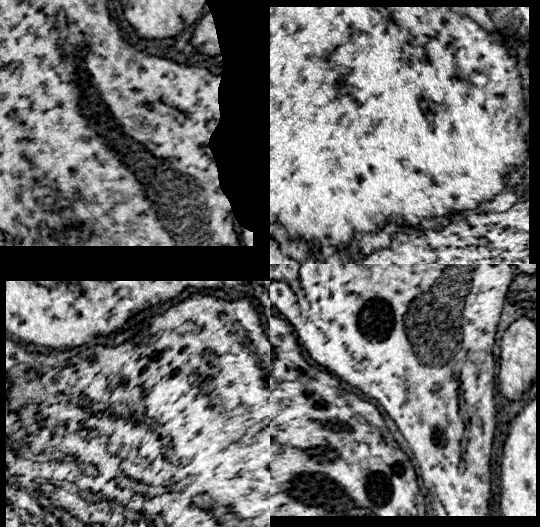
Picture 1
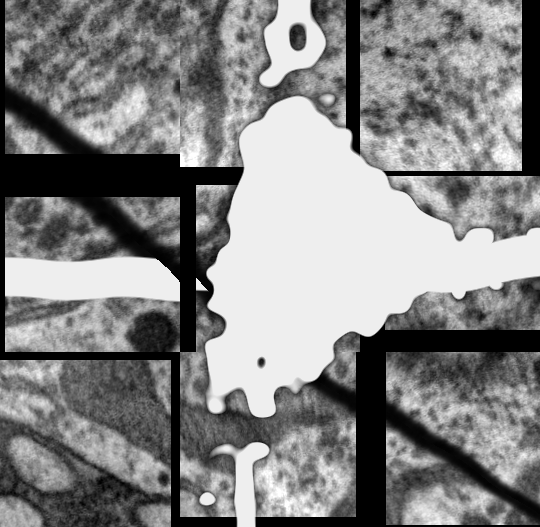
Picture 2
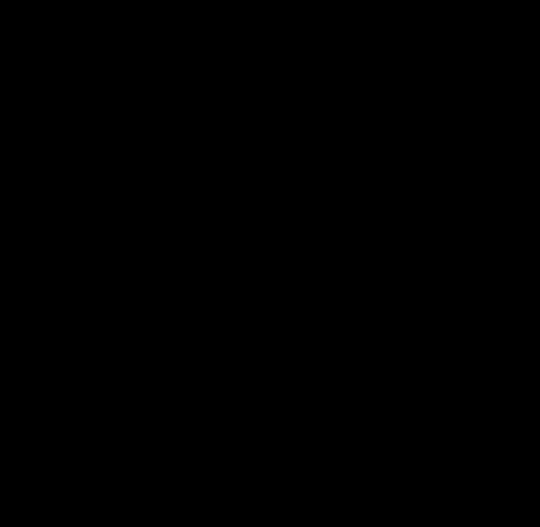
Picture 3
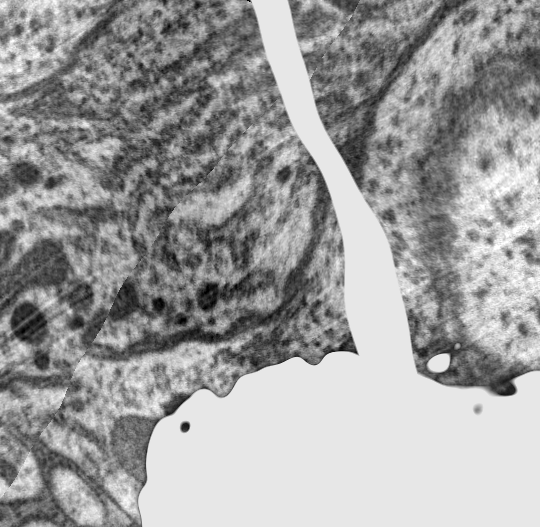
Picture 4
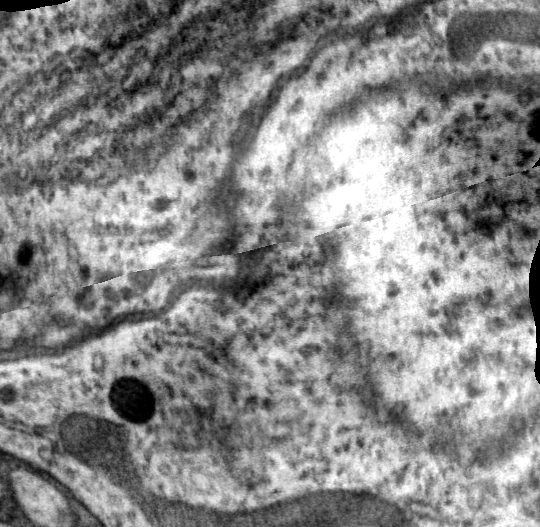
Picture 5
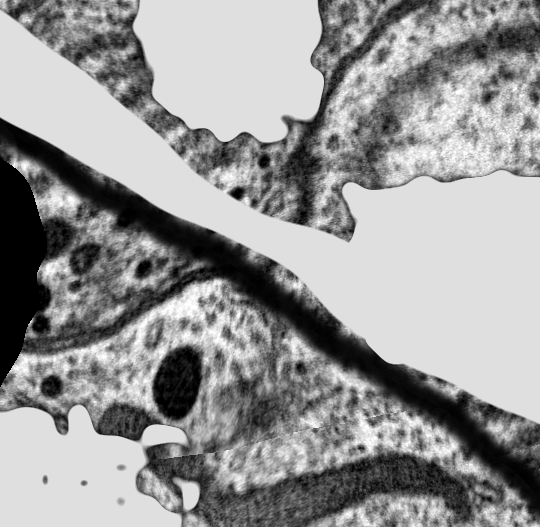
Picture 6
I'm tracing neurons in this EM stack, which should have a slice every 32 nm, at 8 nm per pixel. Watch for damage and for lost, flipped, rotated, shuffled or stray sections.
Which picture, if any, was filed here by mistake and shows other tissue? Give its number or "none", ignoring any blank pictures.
none

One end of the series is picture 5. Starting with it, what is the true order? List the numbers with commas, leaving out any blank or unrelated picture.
5, 6, 1, 2, 4

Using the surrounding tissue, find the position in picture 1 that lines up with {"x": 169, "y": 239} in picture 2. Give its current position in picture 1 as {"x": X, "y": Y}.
{"x": 254, "y": 328}

